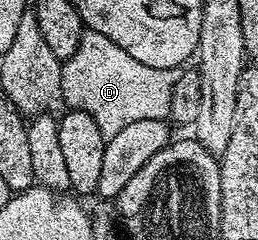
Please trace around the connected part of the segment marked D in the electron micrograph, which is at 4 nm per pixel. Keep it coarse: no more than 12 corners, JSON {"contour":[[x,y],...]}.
{"contour":[[84,29],[64,103],[106,139],[169,115],[176,75]]}

